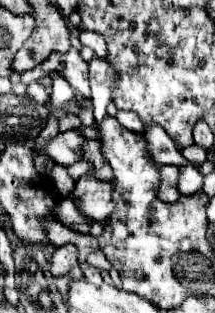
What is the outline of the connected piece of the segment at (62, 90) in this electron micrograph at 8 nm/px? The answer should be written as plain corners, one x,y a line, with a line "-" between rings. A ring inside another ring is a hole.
53,79
53,93
51,93
51,99
49,99
51,109
63,113
65,105
69,101
73,101
73,89
71,89
71,85
65,79

